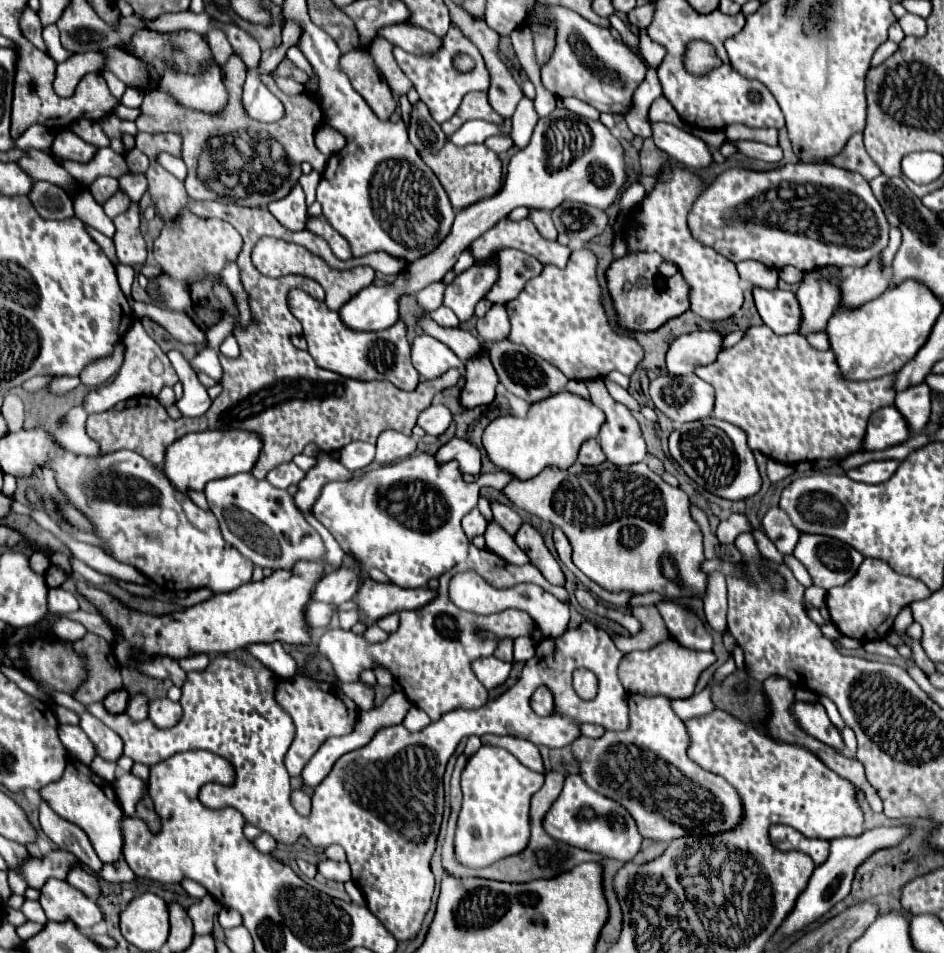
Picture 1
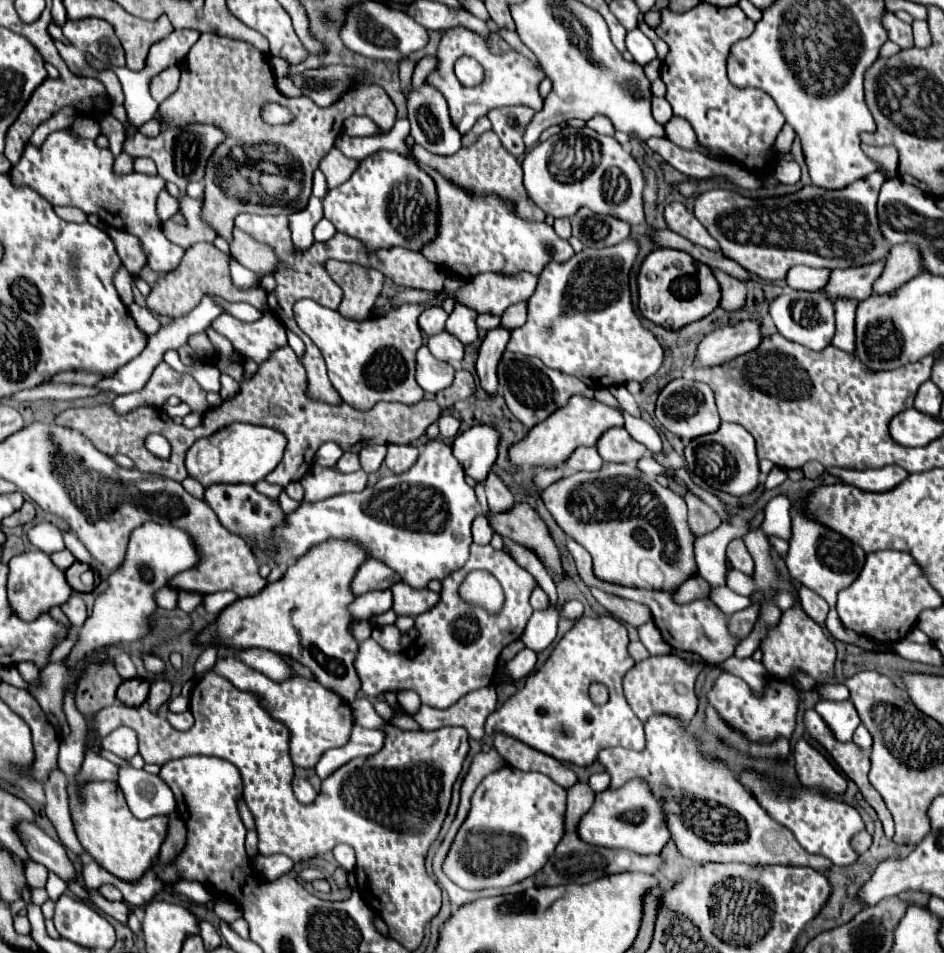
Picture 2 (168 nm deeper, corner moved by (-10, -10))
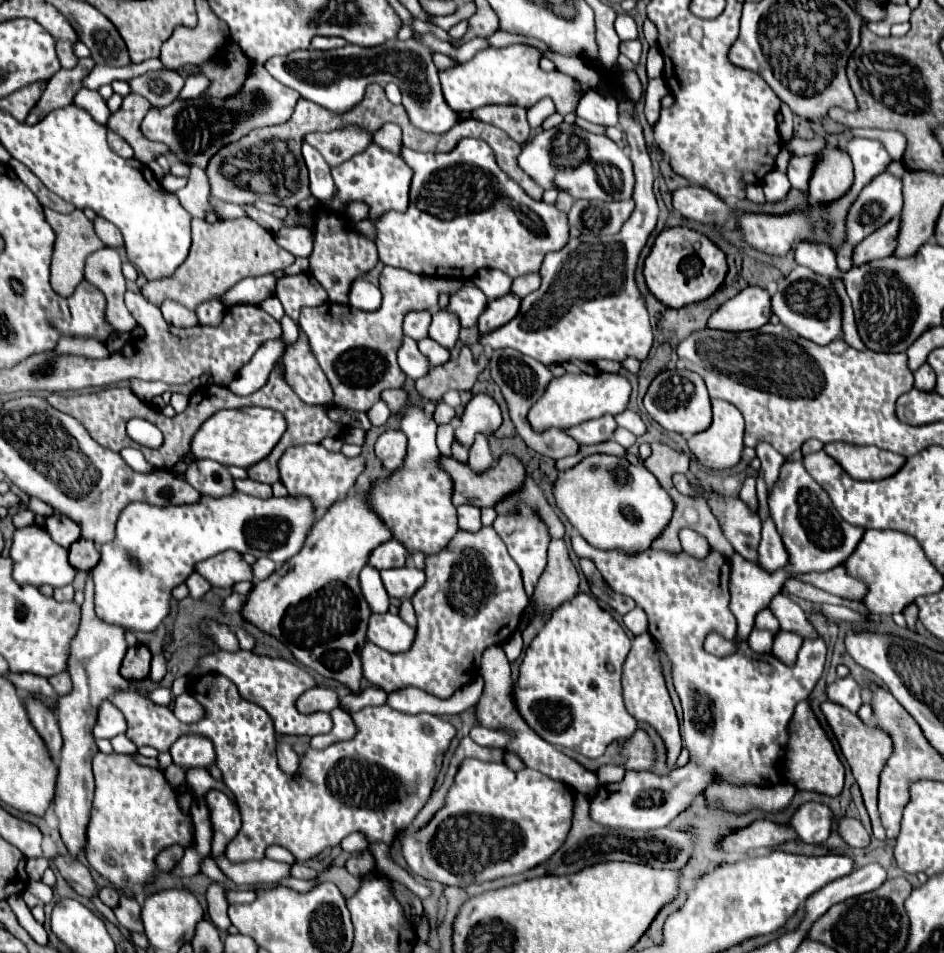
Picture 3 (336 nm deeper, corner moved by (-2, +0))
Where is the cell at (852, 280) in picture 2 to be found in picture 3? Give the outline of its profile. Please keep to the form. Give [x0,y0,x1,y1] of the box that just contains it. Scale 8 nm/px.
[852,216,900,266]

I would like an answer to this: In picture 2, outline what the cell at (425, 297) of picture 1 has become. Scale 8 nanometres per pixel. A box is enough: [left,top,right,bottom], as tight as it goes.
[418,306,448,336]

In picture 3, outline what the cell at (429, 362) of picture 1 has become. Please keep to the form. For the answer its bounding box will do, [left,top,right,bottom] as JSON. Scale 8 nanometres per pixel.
[398,338,432,380]

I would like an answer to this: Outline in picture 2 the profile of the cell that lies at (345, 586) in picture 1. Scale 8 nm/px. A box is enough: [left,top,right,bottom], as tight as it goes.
[352,558,400,596]

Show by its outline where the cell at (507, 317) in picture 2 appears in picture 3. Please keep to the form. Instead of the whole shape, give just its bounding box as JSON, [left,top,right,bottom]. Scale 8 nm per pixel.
[510,272,540,298]

